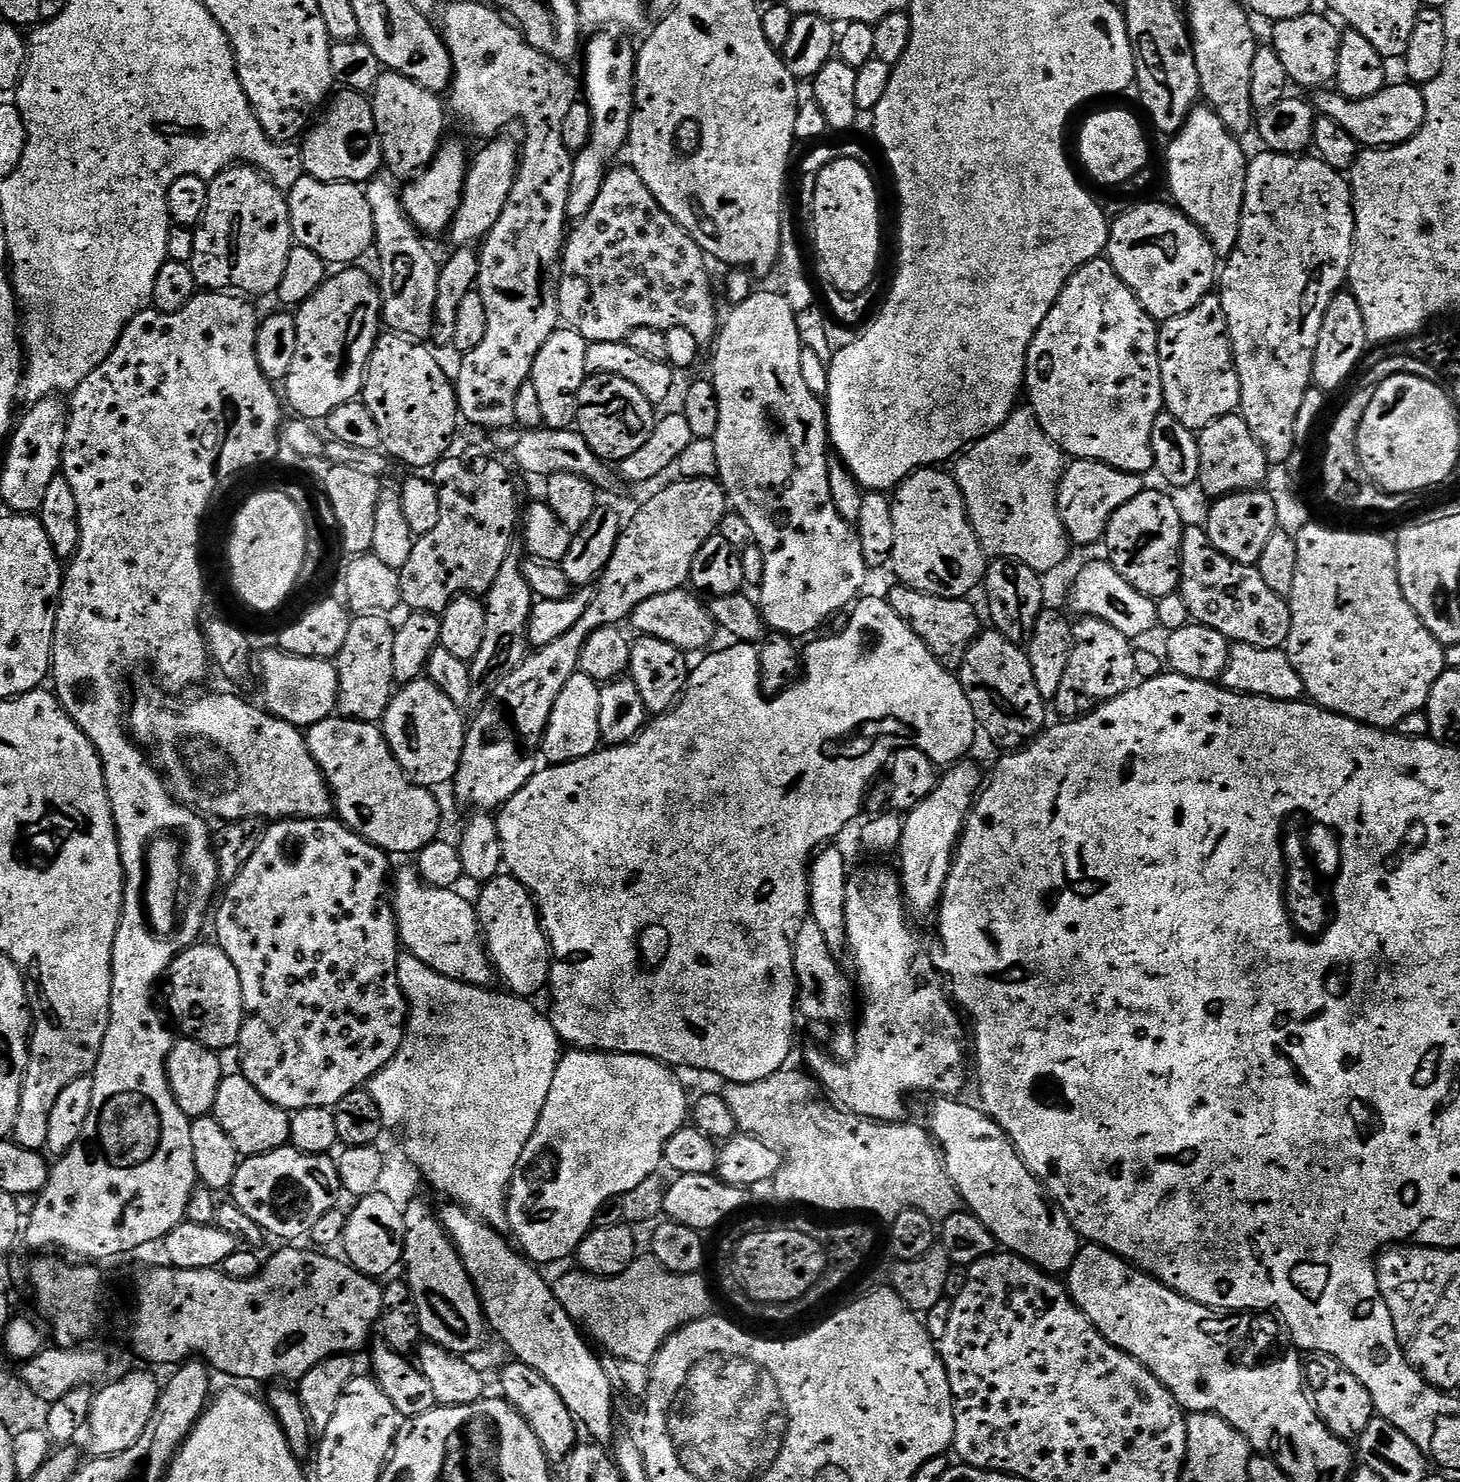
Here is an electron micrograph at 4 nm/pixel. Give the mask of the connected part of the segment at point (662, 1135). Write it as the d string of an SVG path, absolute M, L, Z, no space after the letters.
M568 1050L561 1055L558 1066L554 1070L554 1082L550 1082L550 1094L546 1098L546 1106L538 1118L538 1126L534 1130L530 1142L526 1142L526 1150L524 1151L525 1157L530 1161L546 1155L549 1148L560 1159L560 1165L556 1168L556 1180L523 1180L523 1175L517 1174L512 1178L510 1195L506 1200L506 1205L508 1204L508 1220L512 1223L513 1234L516 1235L517 1241L515 1240L515 1243L519 1245L523 1255L533 1265L552 1264L555 1260L564 1260L567 1256L571 1257L576 1249L580 1247L580 1243L588 1237L588 1233L592 1231L600 1213L608 1204L608 1200L614 1199L615 1196L626 1195L630 1190L634 1190L634 1186L638 1186L638 1182L646 1182L646 1178L657 1175L661 1171L660 1168L664 1164L666 1142L670 1142L670 1138L674 1138L677 1130L685 1127L687 1120L684 1119L687 1116L689 1119L690 1116L690 1096L688 1100L688 1092L684 1089L683 1082L675 1074L677 1075L669 1065L663 1064L660 1060L655 1060L649 1056L630 1054L629 1052Z

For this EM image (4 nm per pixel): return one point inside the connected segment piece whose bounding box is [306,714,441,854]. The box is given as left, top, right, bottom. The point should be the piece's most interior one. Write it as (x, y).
(375, 798)

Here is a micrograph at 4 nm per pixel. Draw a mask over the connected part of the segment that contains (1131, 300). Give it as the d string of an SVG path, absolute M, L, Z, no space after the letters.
M1101 258L1086 262L1066 282L1058 302L1046 316L1046 322L1034 336L1034 342L1028 351L1028 370L1024 373L1024 388L1026 389L1027 403L1036 411L1036 417L1040 420L1042 430L1052 439L1059 448L1069 457L1077 460L1097 460L1103 464L1114 466L1123 472L1151 473L1156 466L1154 450L1152 449L1152 435L1154 434L1154 422L1165 411L1164 387L1162 386L1162 370L1160 369L1160 355L1158 354L1158 342L1160 330L1157 321L1152 319L1150 313L1138 302L1138 298L1126 286L1126 282L1114 270L1114 266L1108 259Z

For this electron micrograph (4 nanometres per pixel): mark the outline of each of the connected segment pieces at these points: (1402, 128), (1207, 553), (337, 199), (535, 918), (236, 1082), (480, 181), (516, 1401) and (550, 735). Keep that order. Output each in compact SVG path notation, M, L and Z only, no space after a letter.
M1411 82L1389 83L1381 92L1365 100L1351 100L1335 90L1320 90L1315 93L1314 107L1322 116L1334 118L1342 130L1347 130L1365 149L1379 150L1404 144L1418 130L1422 130L1426 118L1426 102L1423 91Z
M1185 527L1184 537L1182 538L1182 550L1180 551L1180 587L1178 589L1180 597L1186 602L1186 608L1190 610L1193 621L1202 626L1206 626L1210 630L1218 630L1218 634L1222 634L1229 642L1238 644L1249 644L1250 646L1258 646L1259 648L1279 648L1283 649L1290 638L1290 630L1292 629L1292 605L1287 599L1278 594L1274 594L1274 590L1270 590L1270 586L1266 586L1266 578L1262 578L1259 567L1251 564L1234 564L1229 556L1219 552L1210 542L1207 531L1203 527L1192 528Z
M306 174L290 185L286 195L292 239L299 247L314 250L332 266L355 265L359 256L370 252L376 239L374 218L359 183L315 180Z
M501 874L496 877L494 877L492 880L487 881L483 885L484 888L480 892L480 900L478 899L478 911L480 913L480 920L482 923L482 930L483 933L486 935L486 946L489 950L489 955L494 963L495 971L504 978L505 982L509 984L511 991L515 993L515 995L521 997L521 998L532 998L535 997L535 992L540 992L549 987L550 984L550 977L552 975L552 965L554 963L554 957L552 955L552 949L548 943L548 933L544 931L544 925L542 923L542 917L540 915L540 909L532 895L531 892L529 892L528 888L525 884L523 884L522 881L517 880L515 876L511 874Z
M225 1075L224 1081L218 1086L218 1098L214 1102L211 1115L216 1117L222 1130L230 1134L230 1142L234 1142L241 1157L266 1154L289 1143L292 1126L289 1113L258 1094L256 1086L249 1082L247 1075Z
M500 134L489 139L480 153L475 153L471 161L468 177L464 182L464 194L460 199L460 209L450 225L450 237L456 246L476 246L487 237L492 227L502 218L506 202L512 193L516 173L520 166L521 149L508 134Z
M519 1362L511 1363L505 1366L504 1373L500 1376L500 1388L504 1391L501 1392L503 1399L510 1401L526 1418L537 1439L545 1449L550 1450L551 1461L565 1463L580 1440L576 1430L578 1422L575 1416L566 1406L566 1402L562 1401L558 1390L554 1390L554 1386L550 1386L550 1382L546 1382L546 1378L538 1374L538 1370Z
M579 670L570 678L570 682L566 682L550 714L548 728L544 731L542 756L549 765L565 764L571 760L586 758L601 747L598 724L598 714L602 711L600 689L601 685L597 680Z

